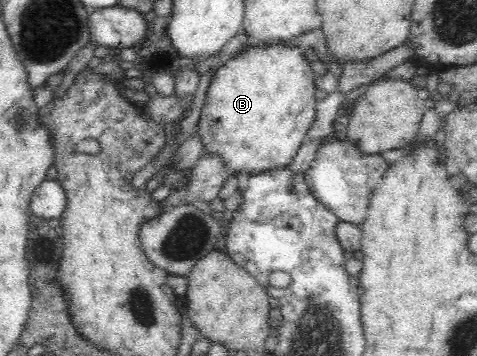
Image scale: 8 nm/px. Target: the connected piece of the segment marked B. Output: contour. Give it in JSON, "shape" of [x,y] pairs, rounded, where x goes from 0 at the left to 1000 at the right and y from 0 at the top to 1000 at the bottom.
{"shape":[[[524,129],[524,138],[444,208],[415,331],[415,385],[426,433],[455,438],[482,478],[480,489],[553,489],[600,472],[616,449],[635,390],[656,354],[665,312],[660,250],[658,211],[646,174],[637,171],[635,143],[623,129]]]}

